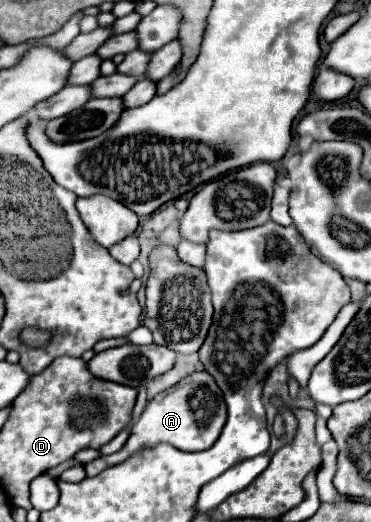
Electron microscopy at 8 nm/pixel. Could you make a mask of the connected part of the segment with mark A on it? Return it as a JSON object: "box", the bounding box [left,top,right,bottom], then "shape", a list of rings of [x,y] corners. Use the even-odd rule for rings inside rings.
{"box":[83,370,227,476],"shape":[[[205,370],[193,372],[193,374],[185,376],[173,388],[169,388],[169,390],[157,394],[153,400],[149,400],[141,418],[133,424],[129,440],[125,442],[125,446],[119,452],[115,452],[111,456],[99,456],[99,458],[87,462],[83,468],[85,468],[87,476],[95,476],[95,474],[103,472],[105,468],[123,462],[133,452],[137,452],[137,448],[149,448],[159,442],[167,442],[183,452],[199,452],[203,448],[209,448],[219,438],[219,432],[223,430],[225,420],[227,420],[227,404],[223,400],[219,386],[215,384],[213,376]]]}

